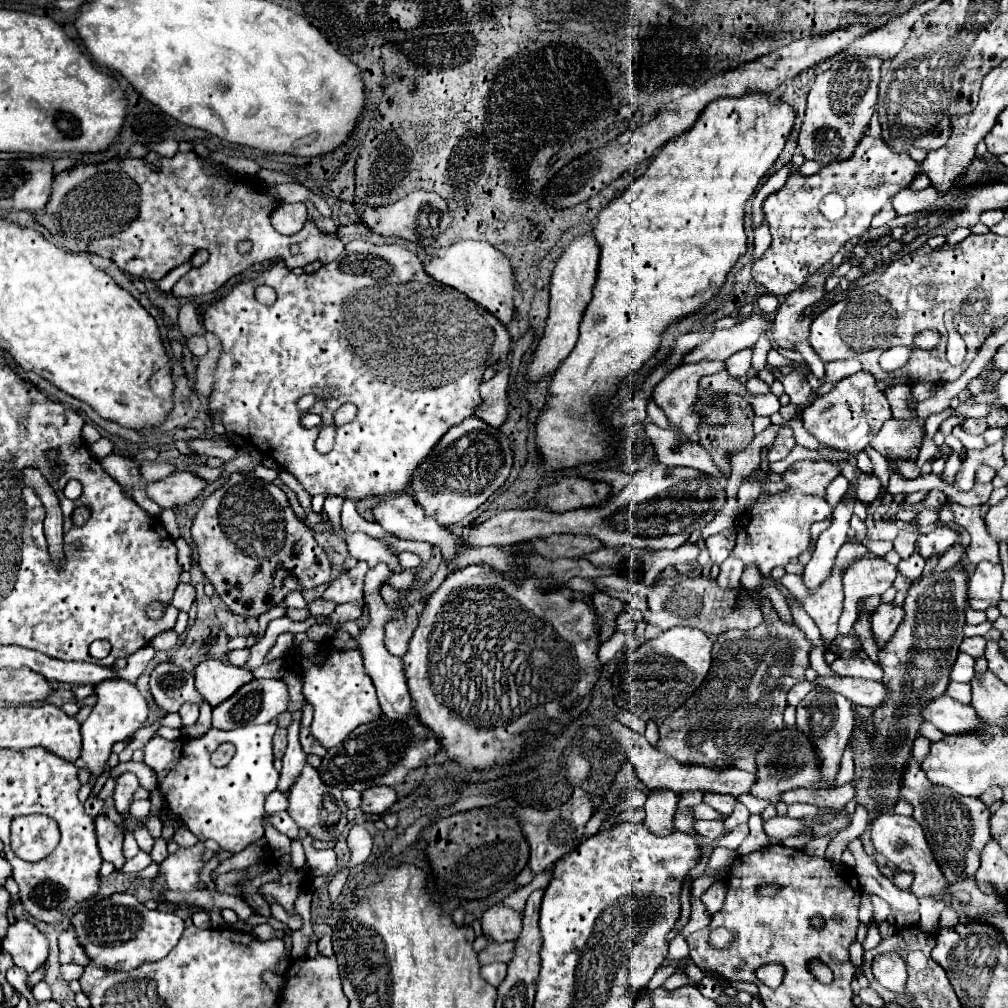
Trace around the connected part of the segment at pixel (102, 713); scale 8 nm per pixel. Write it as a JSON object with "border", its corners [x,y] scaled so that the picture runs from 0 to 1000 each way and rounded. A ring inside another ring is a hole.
{"border":[[[105,675],[93,683],[97,696],[91,702],[87,714],[81,718],[81,746],[79,756],[85,764],[89,764],[89,778],[105,766],[105,756],[111,748],[111,740],[117,734],[127,734],[131,728],[145,716],[147,712],[147,696],[139,688],[139,685],[125,675]]]}

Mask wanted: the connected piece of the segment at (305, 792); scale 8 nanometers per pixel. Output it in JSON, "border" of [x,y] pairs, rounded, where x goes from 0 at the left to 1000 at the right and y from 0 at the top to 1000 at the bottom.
{"border":[[[308,758],[302,760],[302,764],[298,766],[298,770],[292,774],[292,778],[286,784],[286,806],[292,812],[292,815],[296,817],[296,821],[302,821],[308,829],[315,831],[315,833],[327,833],[327,831],[335,831],[343,819],[343,806],[345,800],[341,794],[337,794],[337,788],[331,788],[327,794],[323,794],[323,790],[327,788],[325,780],[319,776],[317,768],[313,762],[310,762]]]}

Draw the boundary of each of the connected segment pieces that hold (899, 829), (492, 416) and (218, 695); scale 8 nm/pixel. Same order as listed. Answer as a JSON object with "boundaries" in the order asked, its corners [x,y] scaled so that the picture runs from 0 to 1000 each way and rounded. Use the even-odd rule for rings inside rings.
{"boundaries":[[[[879,806],[875,810],[869,810],[861,815],[861,831],[867,837],[869,845],[877,847],[881,855],[885,855],[893,865],[901,865],[907,867],[907,875],[905,875],[905,887],[909,891],[921,889],[925,893],[931,895],[942,895],[944,887],[938,885],[942,881],[942,875],[937,871],[919,831],[917,831],[917,823],[913,821],[913,817],[909,817],[909,813],[905,810],[893,810],[887,806]]],[[[506,365],[492,369],[490,375],[476,381],[476,391],[480,391],[480,399],[472,405],[472,413],[490,425],[498,423],[504,415],[504,375]]],[[[204,653],[192,665],[194,685],[202,690],[208,700],[222,696],[238,679],[250,675],[250,667],[246,663],[234,663],[216,653]]]]}

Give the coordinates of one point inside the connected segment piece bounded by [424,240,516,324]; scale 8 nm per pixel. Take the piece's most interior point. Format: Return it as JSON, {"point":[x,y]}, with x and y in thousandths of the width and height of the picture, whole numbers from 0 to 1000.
{"point":[476,269]}

